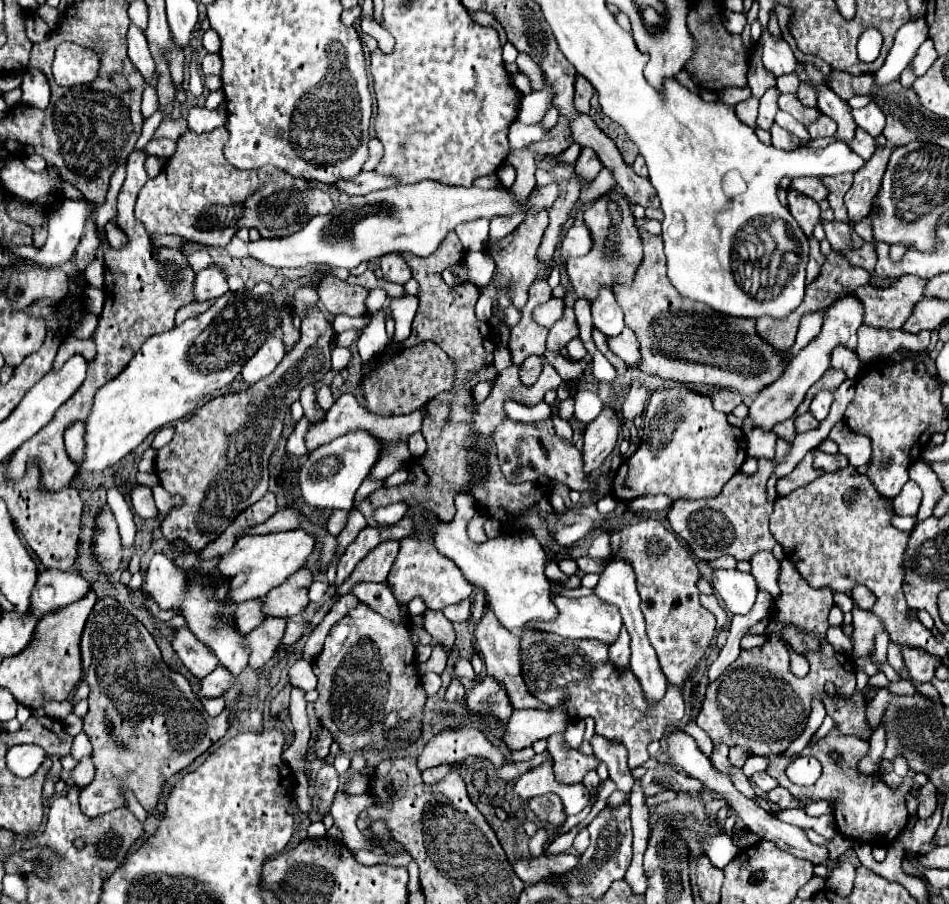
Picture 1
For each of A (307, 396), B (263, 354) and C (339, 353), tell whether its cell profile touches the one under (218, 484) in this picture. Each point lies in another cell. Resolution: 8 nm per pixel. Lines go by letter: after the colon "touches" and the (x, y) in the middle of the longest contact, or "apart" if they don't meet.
A: touches (306, 386)
B: touches (270, 372)
C: touches (330, 357)

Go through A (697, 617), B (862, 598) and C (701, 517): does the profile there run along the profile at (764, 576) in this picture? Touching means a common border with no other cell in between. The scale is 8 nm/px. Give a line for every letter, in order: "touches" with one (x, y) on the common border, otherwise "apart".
A: apart
B: apart
C: touches (758, 552)

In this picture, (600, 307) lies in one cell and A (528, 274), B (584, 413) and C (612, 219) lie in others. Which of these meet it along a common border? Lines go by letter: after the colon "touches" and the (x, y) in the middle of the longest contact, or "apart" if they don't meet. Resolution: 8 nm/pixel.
A: apart
B: apart
C: touches (599, 293)

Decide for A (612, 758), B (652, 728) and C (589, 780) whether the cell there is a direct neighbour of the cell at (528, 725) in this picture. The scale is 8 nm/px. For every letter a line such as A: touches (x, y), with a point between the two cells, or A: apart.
A: apart
B: touches (566, 703)
C: apart

